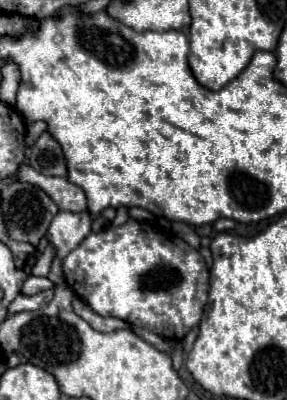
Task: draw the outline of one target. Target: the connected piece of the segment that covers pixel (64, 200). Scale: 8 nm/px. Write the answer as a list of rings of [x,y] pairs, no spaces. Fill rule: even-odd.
[[[20,165],[18,173],[20,173],[20,181],[28,181],[44,189],[62,211],[72,211],[72,213],[88,211],[84,191],[74,183],[70,183],[66,177],[46,177],[28,165]]]

